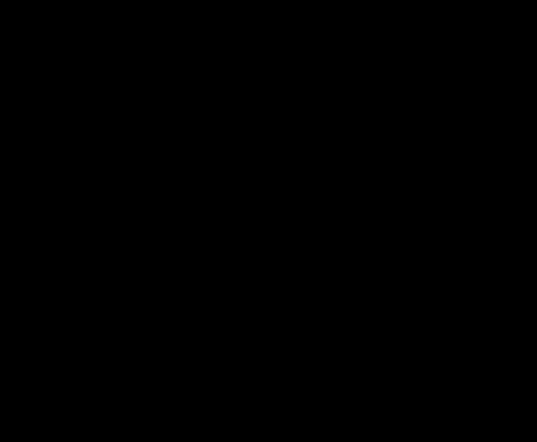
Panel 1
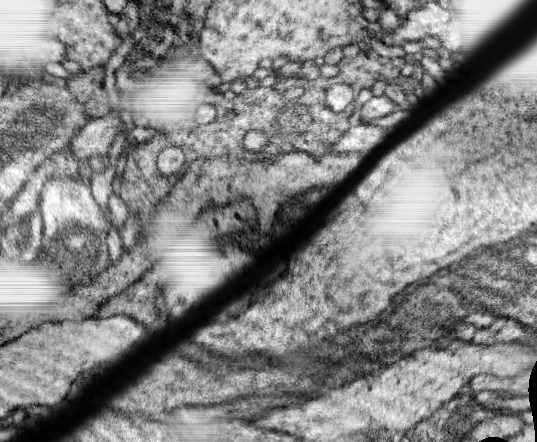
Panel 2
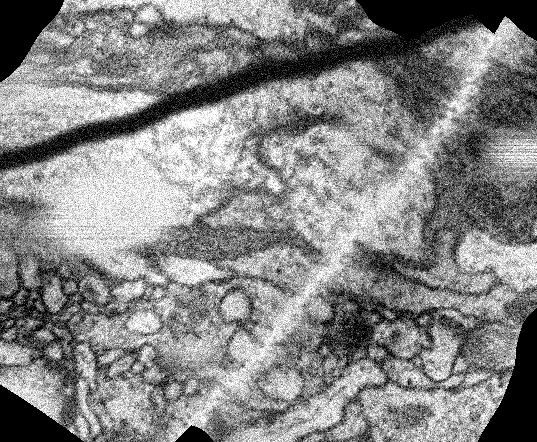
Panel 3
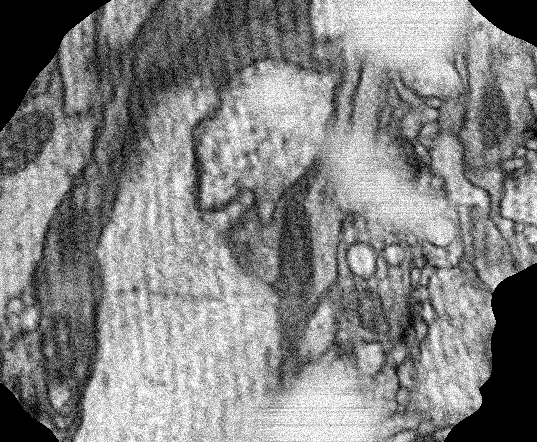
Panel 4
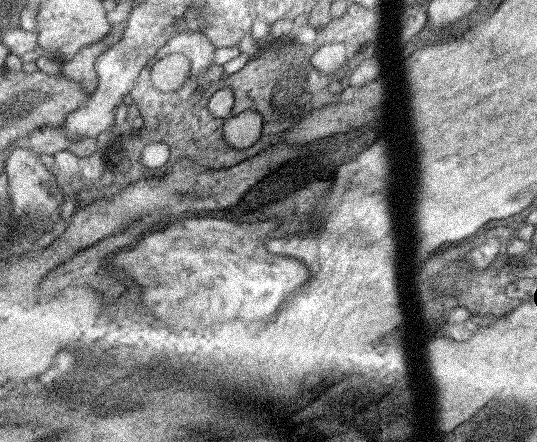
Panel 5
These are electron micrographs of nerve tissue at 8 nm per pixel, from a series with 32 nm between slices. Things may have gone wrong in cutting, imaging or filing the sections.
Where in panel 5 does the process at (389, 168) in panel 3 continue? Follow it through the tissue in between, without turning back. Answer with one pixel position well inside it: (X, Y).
(209, 266)

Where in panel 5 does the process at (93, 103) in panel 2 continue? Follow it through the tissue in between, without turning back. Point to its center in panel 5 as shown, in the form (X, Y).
(80, 69)

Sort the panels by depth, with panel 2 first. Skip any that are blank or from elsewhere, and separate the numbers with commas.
2, 4, 5, 3

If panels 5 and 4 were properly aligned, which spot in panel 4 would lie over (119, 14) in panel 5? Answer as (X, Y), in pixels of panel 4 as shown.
(506, 229)

